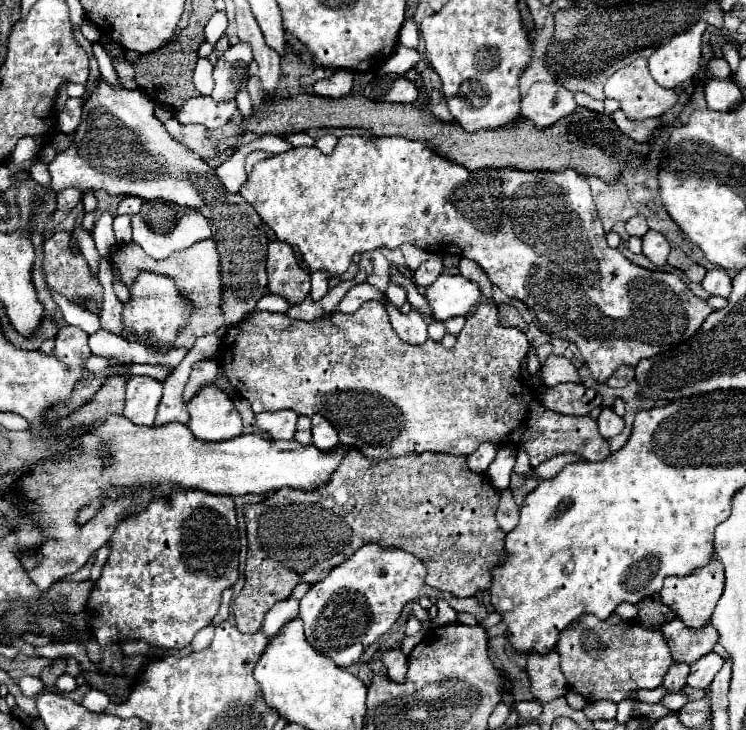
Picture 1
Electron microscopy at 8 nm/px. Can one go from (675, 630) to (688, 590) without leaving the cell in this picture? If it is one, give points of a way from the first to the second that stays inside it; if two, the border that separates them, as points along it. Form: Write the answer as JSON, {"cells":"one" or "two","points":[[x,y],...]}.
{"cells":"two","points":[[677,618],[680,618],[684,622],[684,625],[686,625],[686,627],[695,630],[702,629],[702,627],[705,627],[709,624]]}

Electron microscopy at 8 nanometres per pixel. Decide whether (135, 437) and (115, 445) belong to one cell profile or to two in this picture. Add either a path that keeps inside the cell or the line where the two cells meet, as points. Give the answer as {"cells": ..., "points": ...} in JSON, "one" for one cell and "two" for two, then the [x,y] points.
{"cells":"one","points":[[126,446]]}

